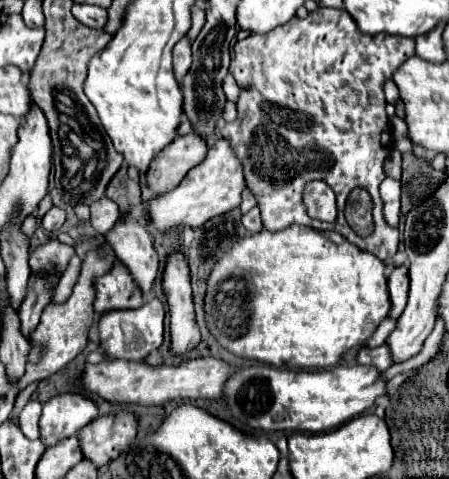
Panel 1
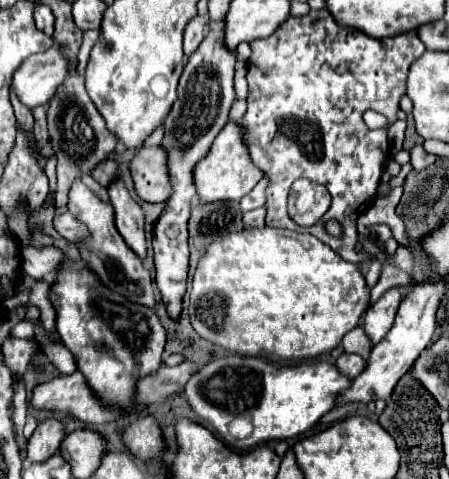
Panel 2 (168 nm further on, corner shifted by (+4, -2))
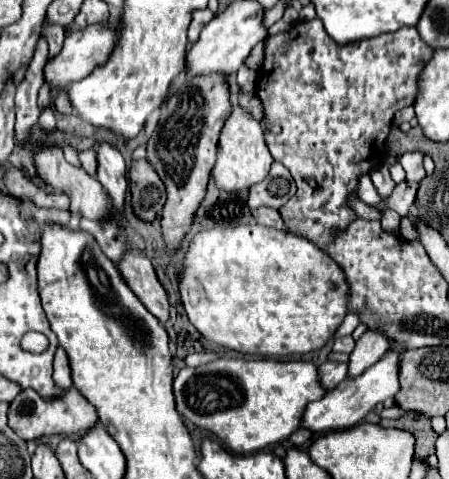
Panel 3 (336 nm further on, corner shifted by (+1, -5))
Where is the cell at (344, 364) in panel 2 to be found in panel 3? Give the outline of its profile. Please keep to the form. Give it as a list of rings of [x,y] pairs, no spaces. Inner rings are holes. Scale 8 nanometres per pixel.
[[[325,361],[317,367],[317,373],[319,373],[321,385],[329,391],[329,389],[335,389],[347,377],[347,363]]]

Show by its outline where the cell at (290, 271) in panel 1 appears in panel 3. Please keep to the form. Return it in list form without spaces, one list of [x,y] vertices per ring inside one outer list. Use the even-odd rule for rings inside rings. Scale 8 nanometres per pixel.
[[[263,225],[199,231],[179,273],[181,303],[195,329],[227,349],[283,357],[321,349],[347,315],[349,285],[337,263],[305,237]]]

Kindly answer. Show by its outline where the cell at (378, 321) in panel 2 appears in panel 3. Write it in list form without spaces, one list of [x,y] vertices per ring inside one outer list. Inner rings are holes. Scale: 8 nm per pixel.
[[[367,331],[349,355],[349,377],[359,377],[369,365],[375,365],[389,349],[389,341],[379,331]]]

